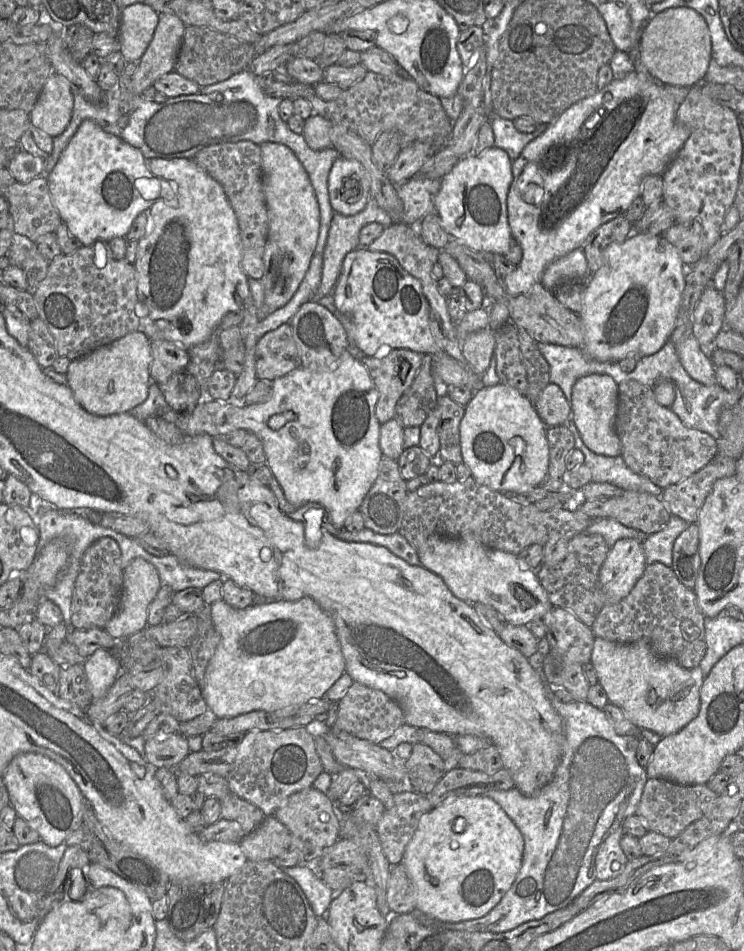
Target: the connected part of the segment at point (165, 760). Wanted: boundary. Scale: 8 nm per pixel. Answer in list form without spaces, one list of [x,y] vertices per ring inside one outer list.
[[[175,733],[147,739],[144,758],[156,769],[175,768],[190,753],[186,737]]]

